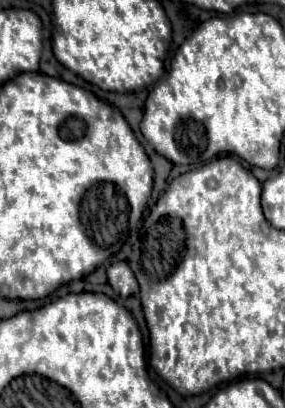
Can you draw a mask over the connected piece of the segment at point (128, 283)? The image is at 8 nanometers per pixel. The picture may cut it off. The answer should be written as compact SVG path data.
M116 261L106 269L106 273L108 273L108 283L112 285L112 289L116 293L120 293L124 297L138 293L138 281L136 281L132 269L128 267L128 263Z

